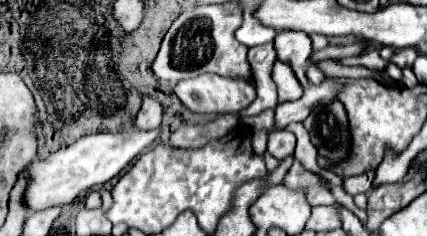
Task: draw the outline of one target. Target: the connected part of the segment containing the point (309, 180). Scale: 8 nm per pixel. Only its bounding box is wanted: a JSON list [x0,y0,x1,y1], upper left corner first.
[284,160,341,206]

